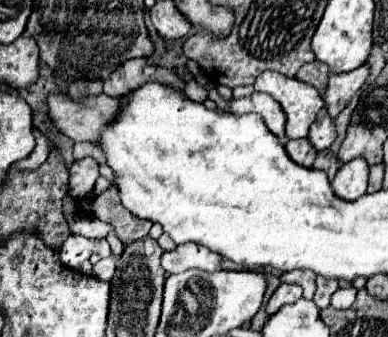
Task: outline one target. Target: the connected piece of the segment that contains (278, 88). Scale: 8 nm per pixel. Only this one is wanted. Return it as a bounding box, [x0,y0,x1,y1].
[254,72,324,138]

